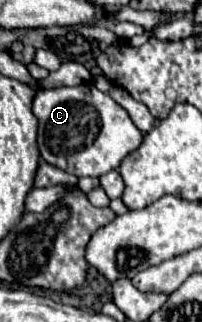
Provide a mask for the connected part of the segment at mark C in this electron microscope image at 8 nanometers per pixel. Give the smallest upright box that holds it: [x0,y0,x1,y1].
[33,82,143,178]

